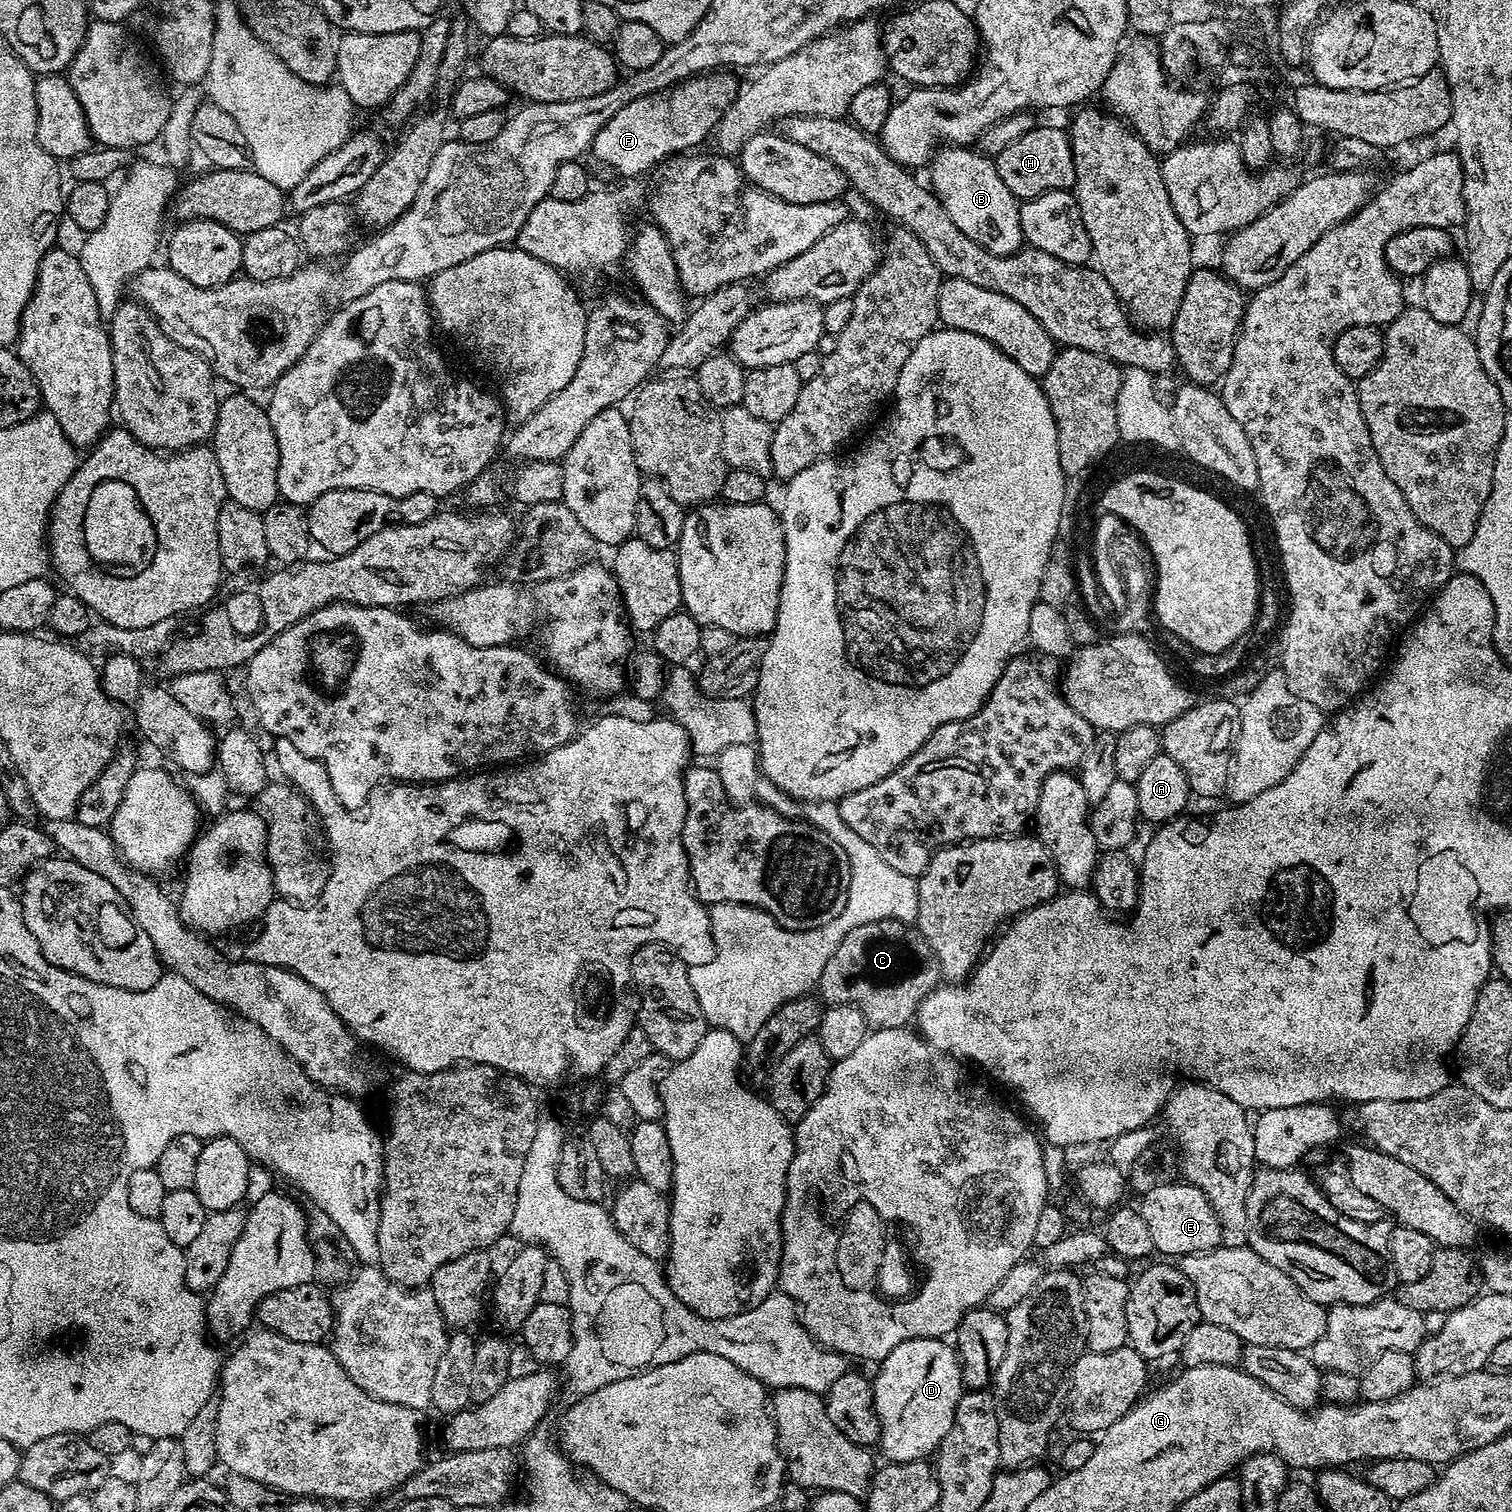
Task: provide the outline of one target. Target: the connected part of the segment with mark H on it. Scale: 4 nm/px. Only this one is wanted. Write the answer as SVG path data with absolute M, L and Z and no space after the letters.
M1037 126L1030 134L1022 134L1018 142L1006 146L1002 154L994 158L1002 182L1010 186L1017 200L1023 202L1041 196L1044 192L1068 190L1076 183L1076 159L1072 153L1072 137L1060 128Z

